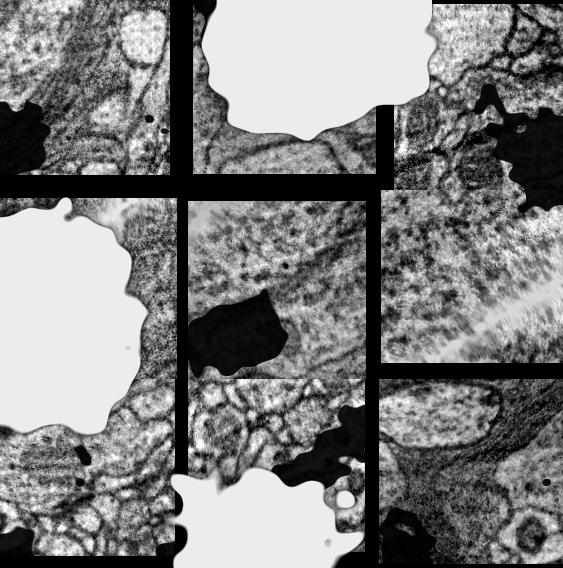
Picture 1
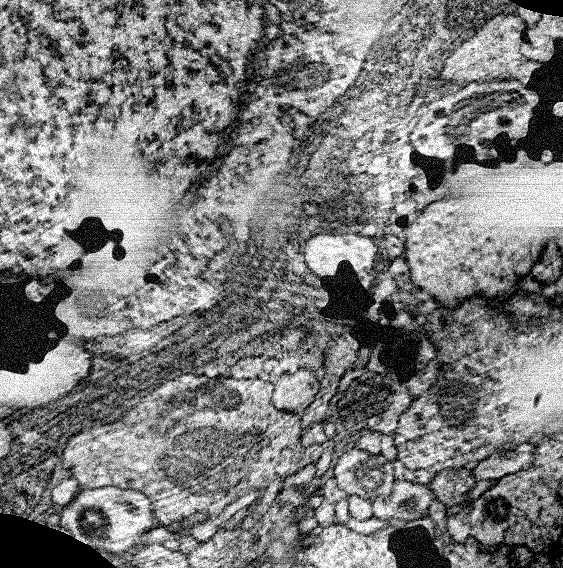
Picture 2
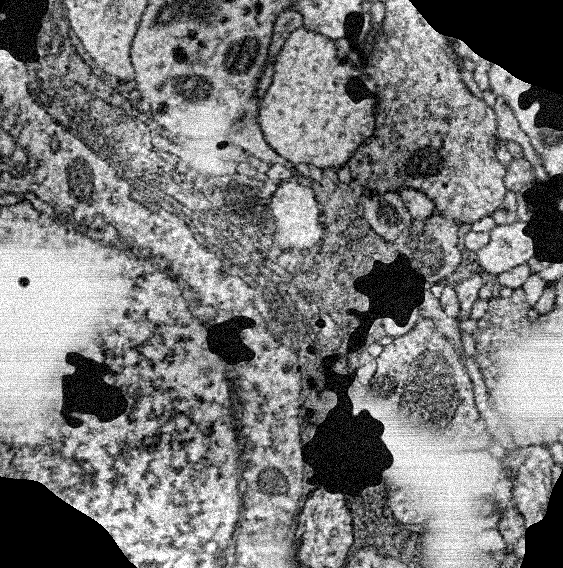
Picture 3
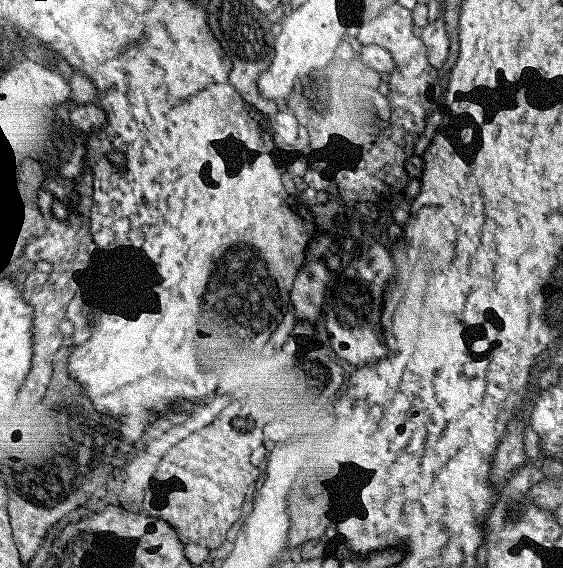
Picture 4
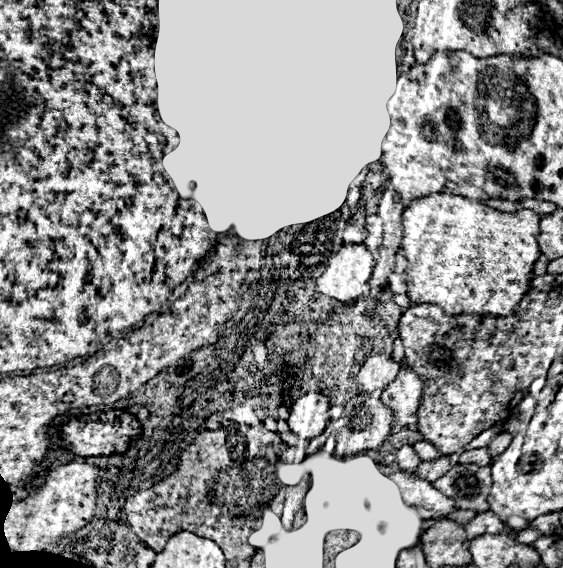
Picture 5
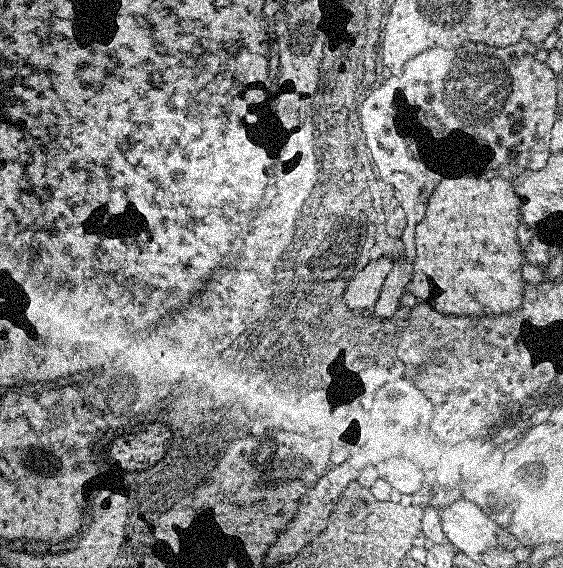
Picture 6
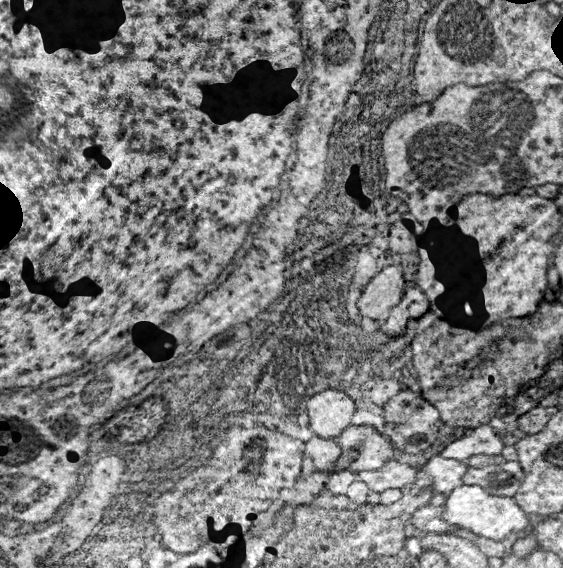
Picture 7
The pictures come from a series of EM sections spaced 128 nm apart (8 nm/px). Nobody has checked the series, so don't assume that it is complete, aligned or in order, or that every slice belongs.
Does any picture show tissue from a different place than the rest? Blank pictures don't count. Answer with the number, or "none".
4

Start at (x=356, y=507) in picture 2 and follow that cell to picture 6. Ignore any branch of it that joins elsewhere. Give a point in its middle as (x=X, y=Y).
(x=440, y=561)

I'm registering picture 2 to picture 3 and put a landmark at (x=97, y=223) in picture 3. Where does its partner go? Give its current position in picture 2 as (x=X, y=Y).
(x=278, y=90)

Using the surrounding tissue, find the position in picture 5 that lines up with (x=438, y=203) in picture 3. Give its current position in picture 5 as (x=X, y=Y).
(x=416, y=396)

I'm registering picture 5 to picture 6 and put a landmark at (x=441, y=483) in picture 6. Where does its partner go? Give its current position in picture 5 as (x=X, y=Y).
(x=410, y=478)

